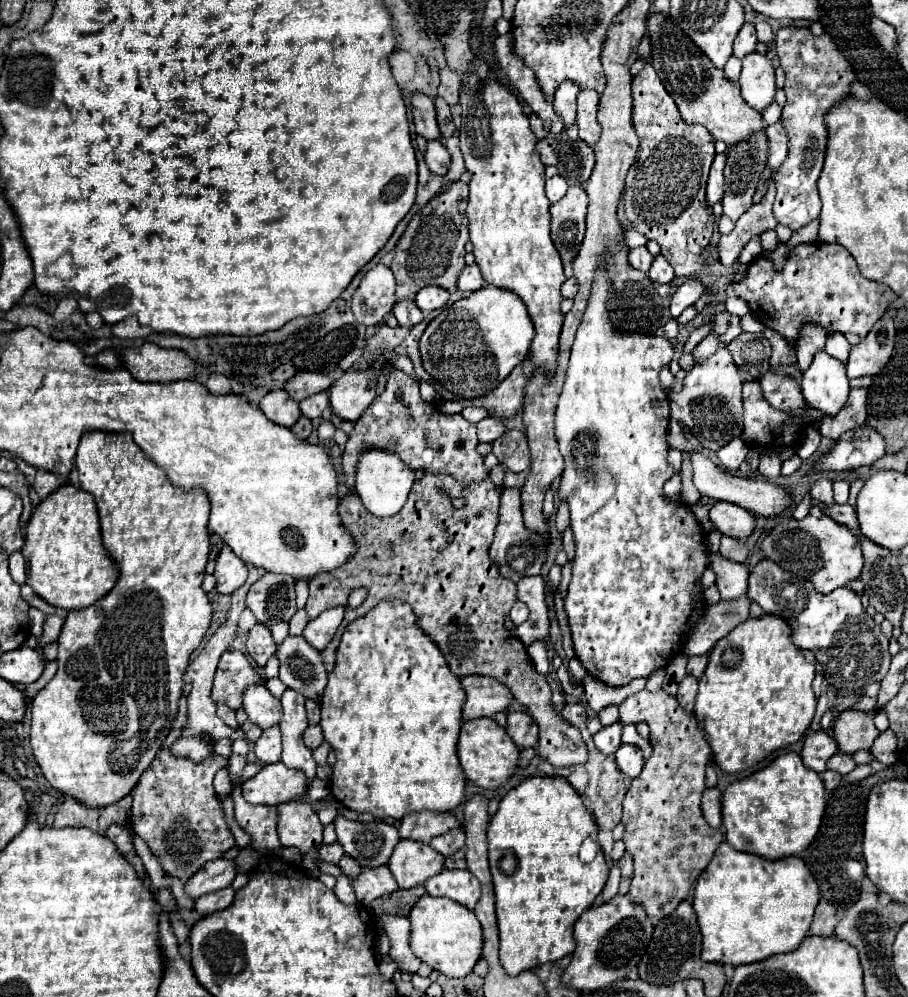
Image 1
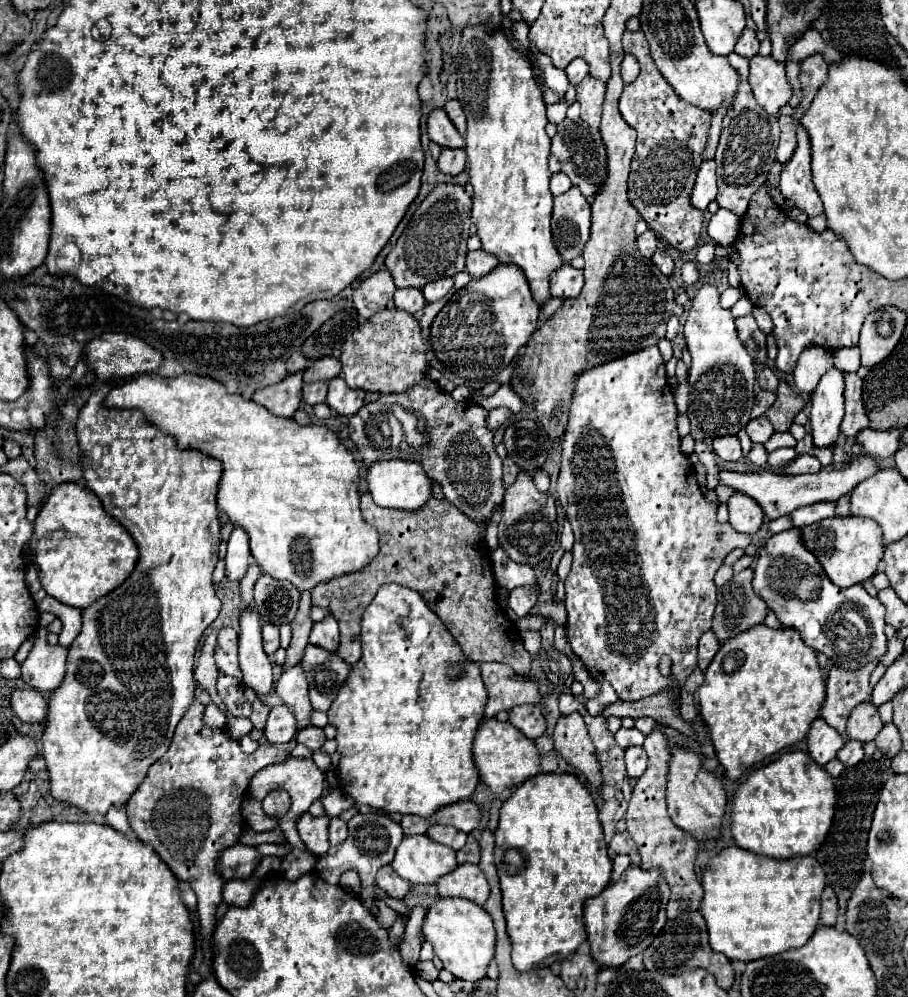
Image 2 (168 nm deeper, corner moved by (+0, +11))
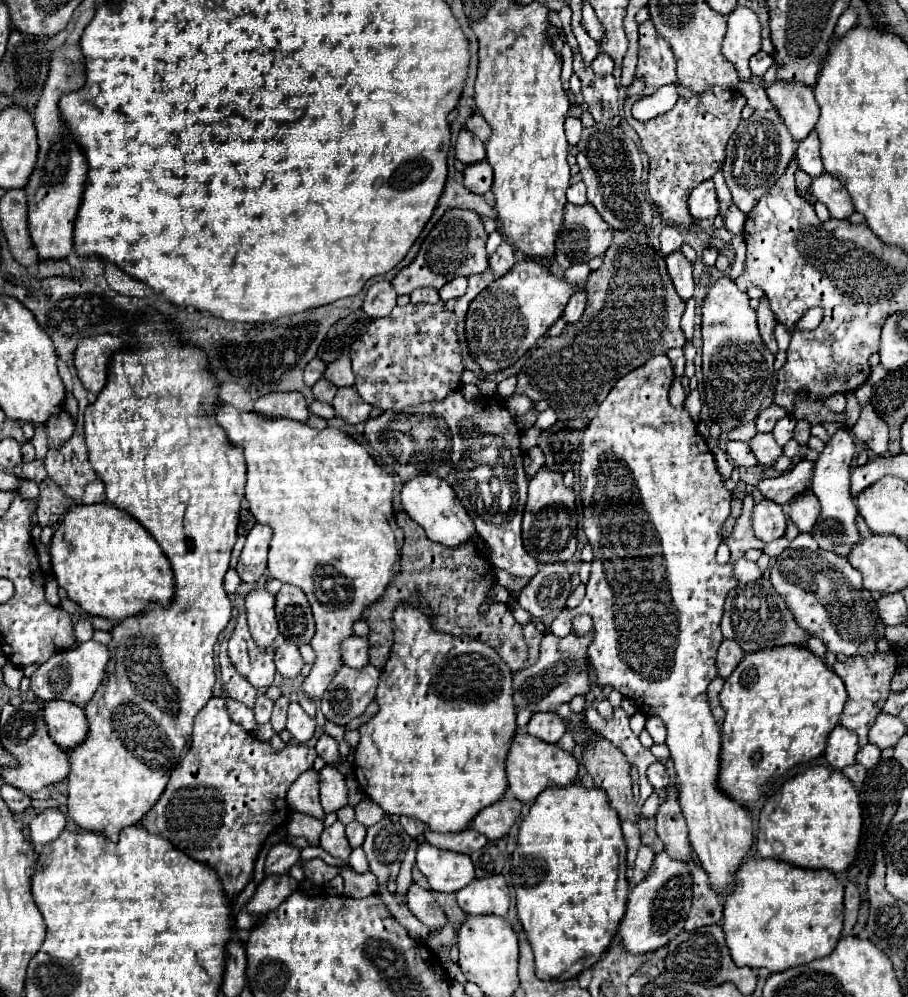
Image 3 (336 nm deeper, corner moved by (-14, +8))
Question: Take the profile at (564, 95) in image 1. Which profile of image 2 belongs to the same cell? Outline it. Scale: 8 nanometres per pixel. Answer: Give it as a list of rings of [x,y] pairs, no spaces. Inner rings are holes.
[[[574,59],[568,67],[566,67],[566,75],[570,79],[570,83],[578,85],[586,75],[588,75],[588,63],[584,59]]]

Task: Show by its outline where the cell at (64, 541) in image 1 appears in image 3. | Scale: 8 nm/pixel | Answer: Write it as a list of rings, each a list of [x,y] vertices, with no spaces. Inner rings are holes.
[[[110,502],[74,504],[56,524],[54,536],[50,540],[50,560],[58,586],[66,590],[72,602],[94,616],[120,620],[122,616],[132,616],[134,612],[140,612],[152,600],[168,604],[174,594],[170,562],[158,548],[156,540],[128,512],[112,506]]]

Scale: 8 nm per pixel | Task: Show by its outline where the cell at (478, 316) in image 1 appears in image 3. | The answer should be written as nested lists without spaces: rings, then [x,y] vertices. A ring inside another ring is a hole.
[[[536,260],[518,262],[508,274],[496,278],[468,306],[466,342],[470,356],[480,364],[484,374],[496,374],[522,358],[540,336],[562,316],[572,286],[564,278],[556,278],[544,264]]]

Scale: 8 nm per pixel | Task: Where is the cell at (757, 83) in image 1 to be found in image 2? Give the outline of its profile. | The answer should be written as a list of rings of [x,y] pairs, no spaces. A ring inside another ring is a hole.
[[[772,57],[750,59],[750,85],[756,101],[772,117],[780,115],[780,109],[788,105],[792,97],[792,85],[786,79],[784,63],[776,63]]]

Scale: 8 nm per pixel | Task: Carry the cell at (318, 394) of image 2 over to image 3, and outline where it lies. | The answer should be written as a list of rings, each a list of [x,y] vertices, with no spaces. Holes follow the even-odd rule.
[[[322,378],[322,380],[318,380],[312,386],[312,392],[314,392],[316,400],[320,400],[320,402],[332,402],[334,396],[336,396],[336,392],[338,392],[338,386],[334,386],[332,382],[328,382],[328,380]]]

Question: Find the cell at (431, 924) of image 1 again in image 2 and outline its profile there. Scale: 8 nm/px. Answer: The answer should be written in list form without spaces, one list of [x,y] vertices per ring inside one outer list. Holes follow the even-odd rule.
[[[438,897],[424,917],[424,935],[444,963],[444,969],[448,969],[452,975],[464,981],[480,981],[486,977],[488,965],[496,953],[496,931],[492,917],[480,905],[464,899]]]

